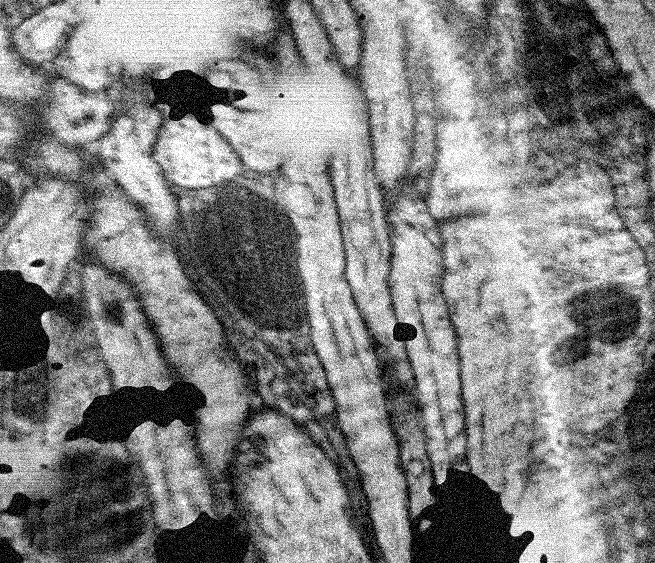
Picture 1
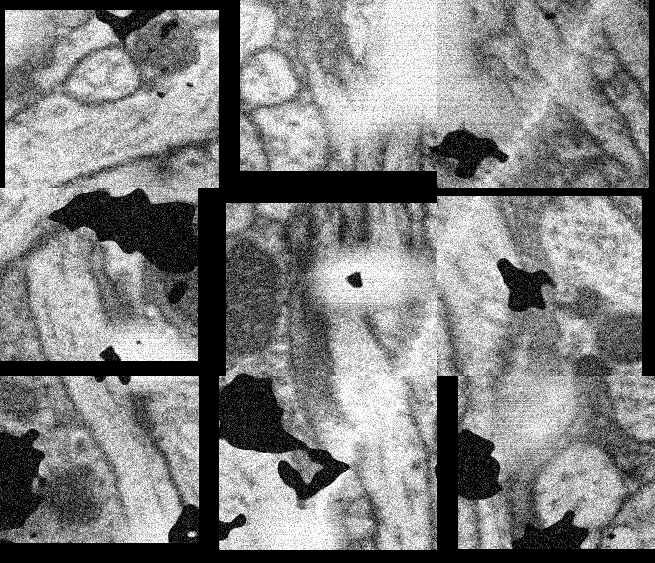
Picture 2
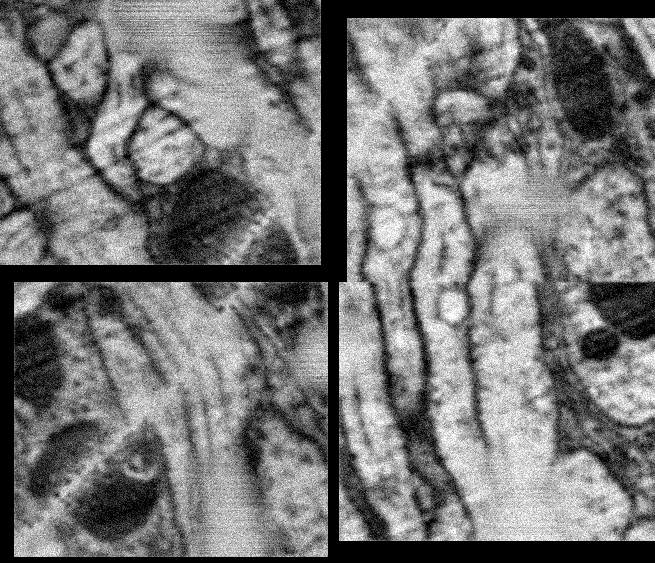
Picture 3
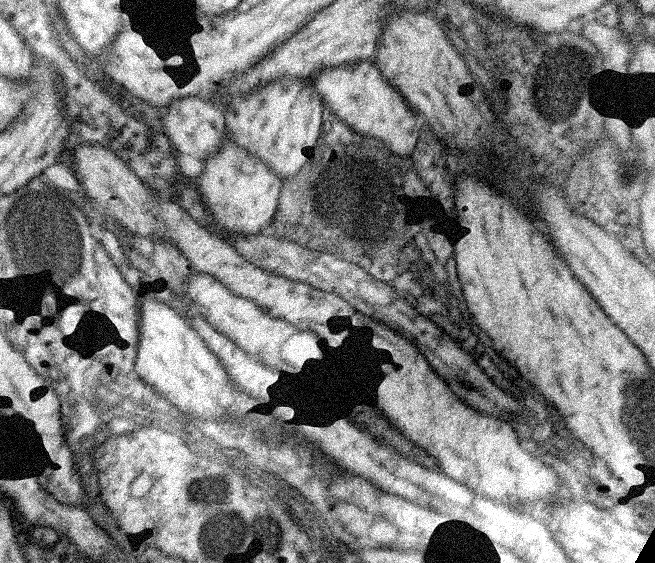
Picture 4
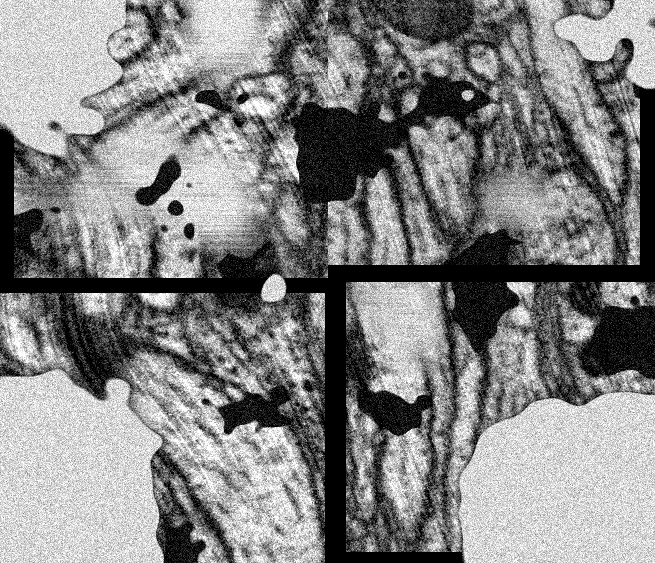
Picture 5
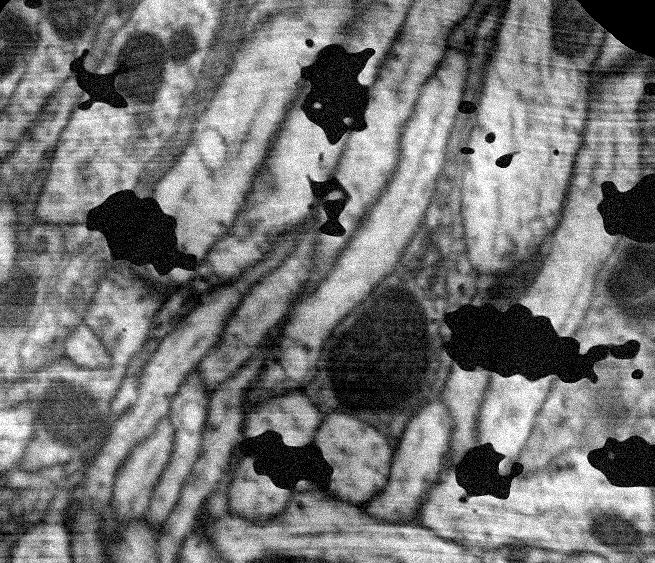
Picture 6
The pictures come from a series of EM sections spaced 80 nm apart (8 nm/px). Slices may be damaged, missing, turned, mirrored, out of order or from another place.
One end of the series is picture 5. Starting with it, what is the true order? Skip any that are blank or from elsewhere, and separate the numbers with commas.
5, 4, 2, 6, 1, 3

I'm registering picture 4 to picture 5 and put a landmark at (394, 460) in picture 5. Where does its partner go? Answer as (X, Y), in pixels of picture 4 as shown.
(475, 422)

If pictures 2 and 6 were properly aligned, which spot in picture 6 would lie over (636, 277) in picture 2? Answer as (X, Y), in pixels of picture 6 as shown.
(96, 117)

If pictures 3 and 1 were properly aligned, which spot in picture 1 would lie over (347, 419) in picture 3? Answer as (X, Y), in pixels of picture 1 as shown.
(356, 458)

